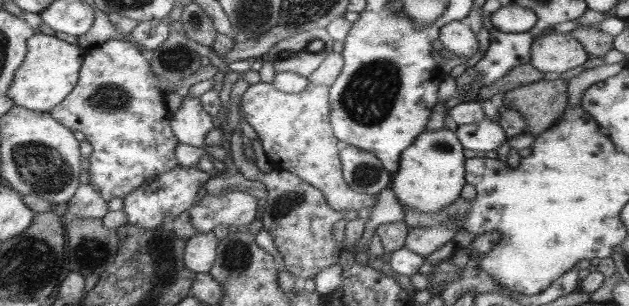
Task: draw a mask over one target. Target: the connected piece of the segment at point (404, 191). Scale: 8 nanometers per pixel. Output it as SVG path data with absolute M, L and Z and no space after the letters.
M446 127L435 131L424 130L401 153L399 168L393 174L390 188L403 209L438 213L438 210L446 209L446 206L452 205L452 201L460 196L460 191L466 184L466 159L455 129Z

